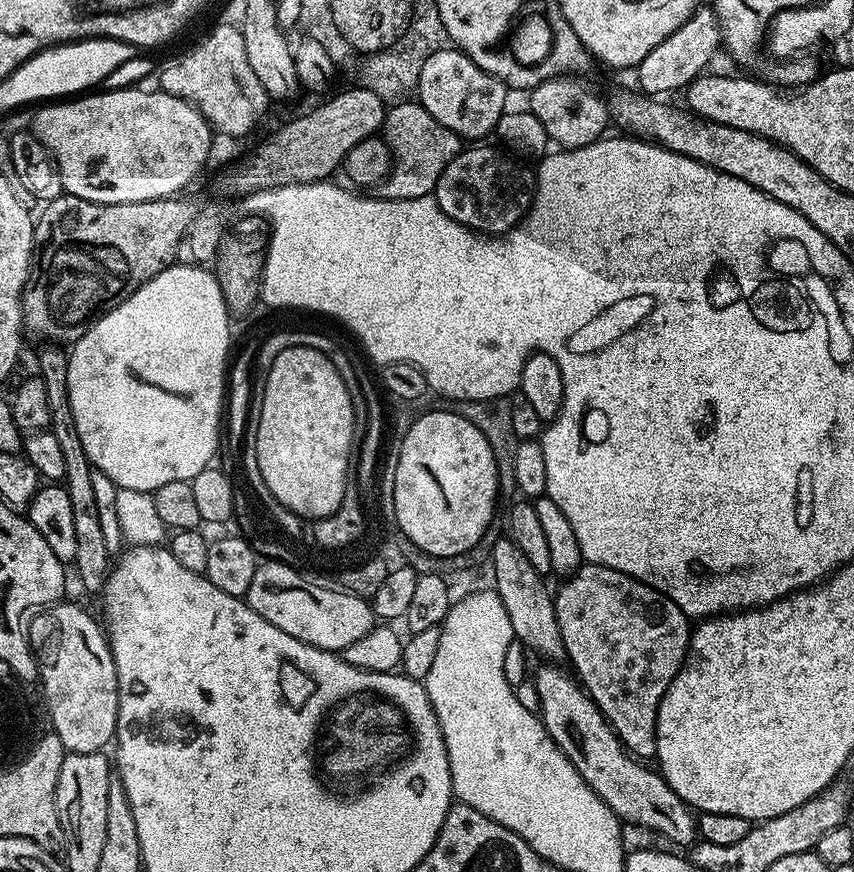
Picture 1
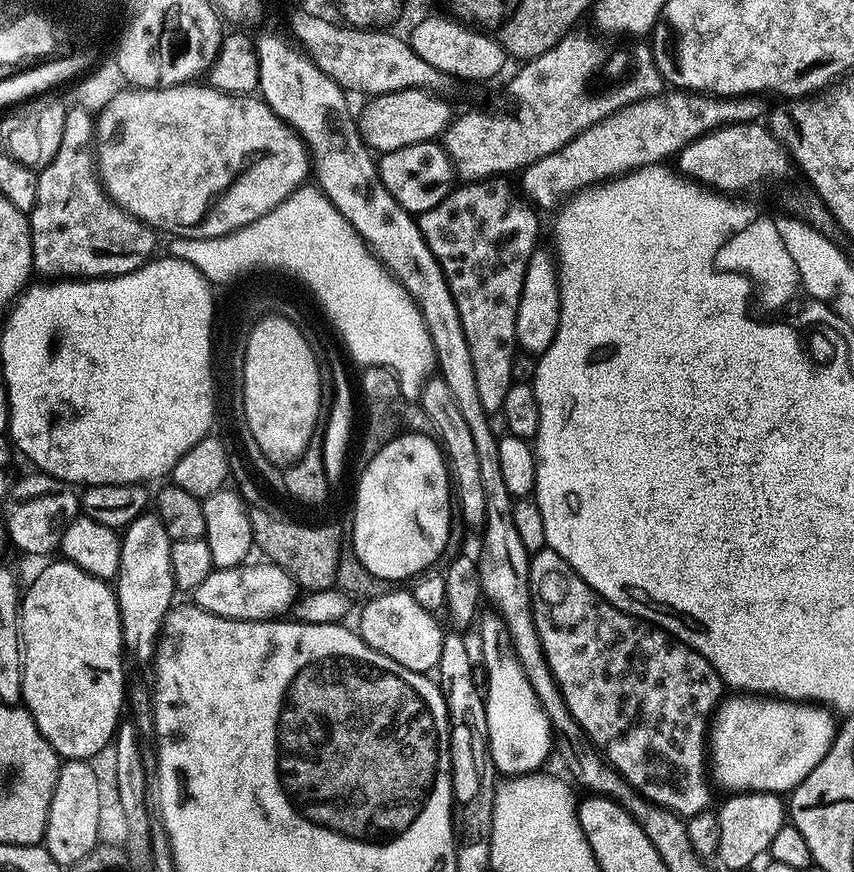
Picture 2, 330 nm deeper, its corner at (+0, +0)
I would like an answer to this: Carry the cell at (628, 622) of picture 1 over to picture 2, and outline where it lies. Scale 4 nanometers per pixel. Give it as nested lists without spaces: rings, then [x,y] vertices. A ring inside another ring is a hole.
[[[545,546],[542,551],[535,553],[528,562],[528,585],[532,595],[532,617],[534,626],[538,630],[538,638],[542,642],[542,650],[548,665],[552,670],[552,676],[556,679],[556,684],[560,687],[564,701],[576,721],[582,726],[582,730],[588,735],[588,739],[596,745],[602,753],[605,761],[620,773],[620,777],[631,788],[636,789],[641,796],[659,805],[660,808],[668,808],[681,818],[697,816],[699,812],[705,811],[709,805],[708,786],[706,780],[706,735],[710,730],[710,717],[714,709],[722,699],[722,681],[720,676],[694,650],[690,644],[681,644],[674,636],[669,636],[662,628],[657,628],[655,624],[649,624],[647,620],[641,620],[639,616],[631,612],[617,612],[611,604],[600,599],[588,583],[583,580],[578,573],[558,553],[550,547]]]

